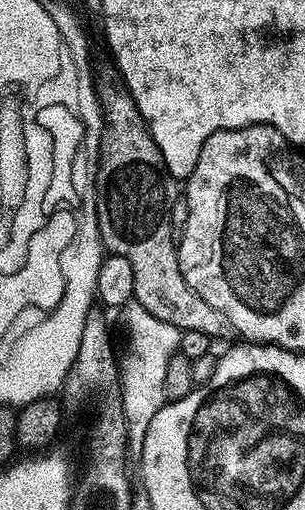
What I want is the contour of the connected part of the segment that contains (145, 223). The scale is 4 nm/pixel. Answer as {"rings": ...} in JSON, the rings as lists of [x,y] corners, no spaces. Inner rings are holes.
{"rings":[[[122,85],[101,86],[100,100],[103,108],[103,134],[100,136],[100,152],[97,155],[99,161],[99,171],[93,177],[93,183],[96,186],[96,216],[99,232],[104,247],[110,253],[117,256],[125,256],[125,260],[129,260],[130,266],[133,267],[133,288],[135,289],[134,301],[139,302],[153,316],[157,316],[157,320],[165,320],[165,324],[173,324],[173,328],[177,328],[180,332],[188,330],[189,332],[203,332],[205,336],[209,336],[213,340],[219,340],[226,334],[229,334],[229,327],[225,319],[221,316],[221,312],[217,312],[217,308],[209,308],[209,304],[205,304],[205,300],[201,300],[201,296],[197,296],[193,292],[193,288],[189,288],[189,284],[185,284],[185,276],[179,267],[179,252],[177,249],[177,234],[171,229],[171,213],[173,212],[173,204],[180,197],[181,190],[177,187],[176,179],[165,168],[161,152],[157,148],[157,144],[153,140],[151,130],[147,127],[147,121],[141,116],[141,112],[137,108],[137,104],[133,100],[133,96]]]}

